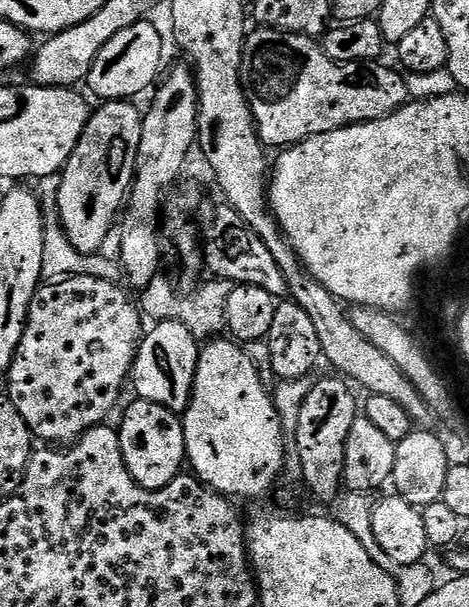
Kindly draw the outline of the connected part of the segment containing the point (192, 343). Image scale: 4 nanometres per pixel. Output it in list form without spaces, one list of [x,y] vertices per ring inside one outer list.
[[[159,322],[150,327],[138,343],[138,354],[134,357],[132,386],[134,382],[138,393],[135,395],[143,402],[160,404],[173,414],[185,415],[194,395],[200,342],[181,322]]]

